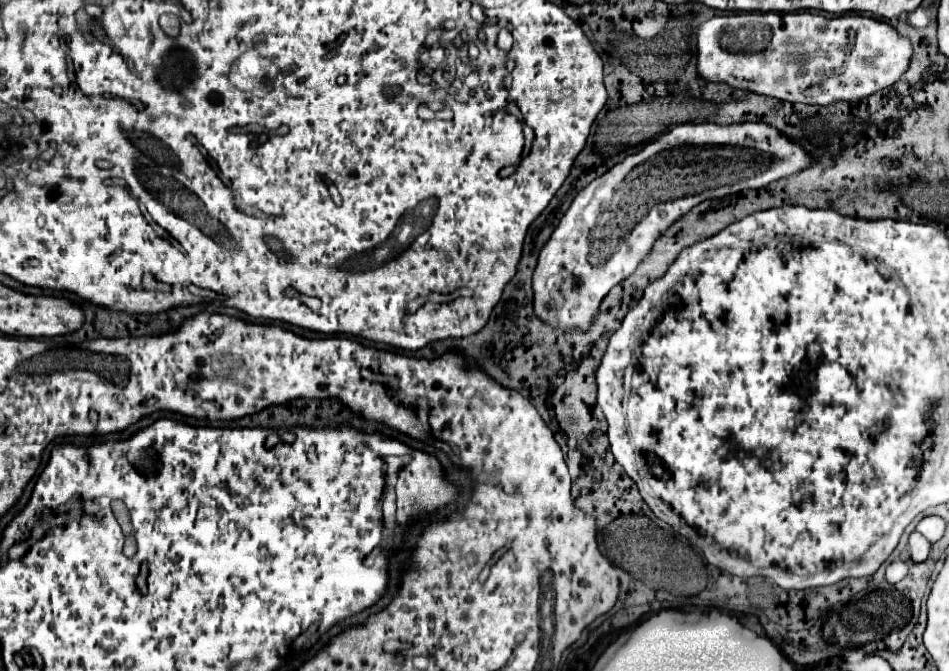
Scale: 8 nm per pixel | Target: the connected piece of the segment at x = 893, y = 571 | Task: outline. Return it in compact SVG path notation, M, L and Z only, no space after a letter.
M893 562L887 566L887 580L891 584L897 584L899 580L903 580L907 574L907 562Z

